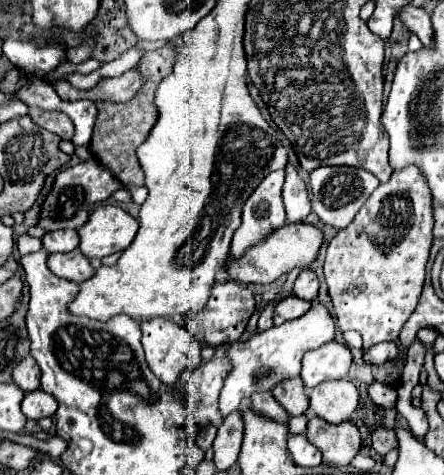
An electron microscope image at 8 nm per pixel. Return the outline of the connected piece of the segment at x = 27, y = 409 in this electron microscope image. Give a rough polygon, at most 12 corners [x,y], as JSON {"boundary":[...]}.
{"boundary":[[37,389],[25,395],[27,419],[53,417],[57,401]]}

